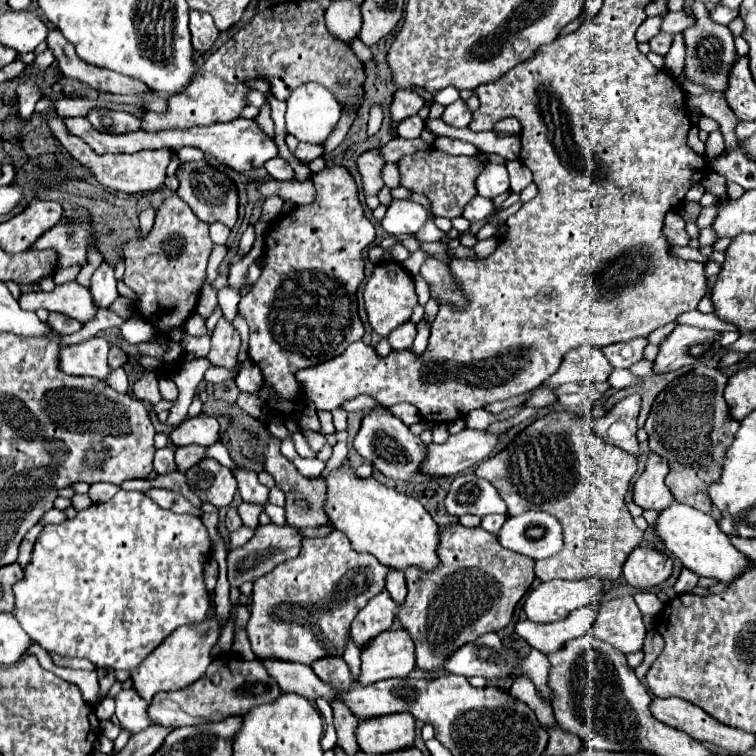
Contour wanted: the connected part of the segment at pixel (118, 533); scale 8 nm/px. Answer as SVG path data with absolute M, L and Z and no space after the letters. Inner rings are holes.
M120 490L106 504L90 504L86 510L78 510L74 518L66 518L62 524L46 524L44 526L44 530L40 532L40 536L34 544L32 560L24 568L24 576L12 588L14 596L16 596L16 606L18 606L18 622L24 628L24 632L34 642L38 642L46 652L54 652L54 654L68 656L68 658L86 658L96 666L110 666L114 670L132 672L178 626L182 626L186 622L202 622L206 618L210 602L208 602L208 592L202 582L202 568L208 560L208 554L210 554L210 538L198 516L174 514L174 512L164 510L158 504L154 504L142 492Z

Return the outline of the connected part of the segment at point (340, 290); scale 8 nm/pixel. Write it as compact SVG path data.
M326 166L310 178L316 188L314 202L294 206L290 212L280 214L270 222L264 236L262 256L266 264L262 276L238 304L240 314L246 316L246 322L250 326L250 360L254 360L254 364L258 364L264 374L266 388L260 390L262 400L266 400L268 392L274 390L280 398L298 402L302 390L294 378L294 372L342 354L348 344L364 336L364 328L358 318L356 290L364 278L362 252L374 242L376 236L374 226L364 216L364 210L358 202L356 182L344 166Z

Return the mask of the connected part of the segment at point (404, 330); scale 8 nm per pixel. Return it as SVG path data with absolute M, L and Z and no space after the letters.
M408 320L408 324L400 324L400 328L394 328L388 336L392 350L404 350L404 348L412 348L416 336L416 326L412 320Z

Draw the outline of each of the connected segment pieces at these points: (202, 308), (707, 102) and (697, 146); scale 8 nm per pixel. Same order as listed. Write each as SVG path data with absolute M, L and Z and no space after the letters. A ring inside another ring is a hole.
M206 284L206 286L202 288L202 292L200 292L200 298L198 298L198 304L196 304L196 312L198 312L204 320L208 320L208 318L214 314L214 310L218 308L216 292L218 292L218 290L216 290L212 284Z
M708 92L708 94L702 94L702 96L688 96L686 100L686 106L690 110L698 108L704 116L716 120L720 124L720 132L724 136L724 144L726 144L726 150L734 150L738 148L738 138L734 134L736 130L736 124L738 124L738 118L734 116L734 112L730 110L724 94L718 94L718 92Z
M692 126L688 134L687 144L698 155L705 156L705 143L699 139L698 131L696 126Z

